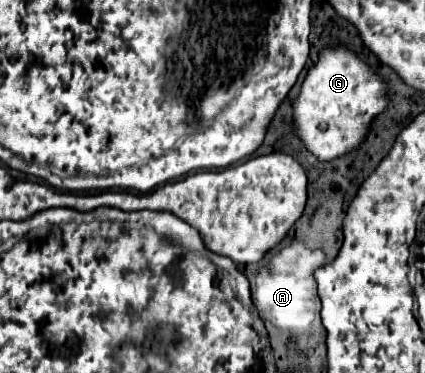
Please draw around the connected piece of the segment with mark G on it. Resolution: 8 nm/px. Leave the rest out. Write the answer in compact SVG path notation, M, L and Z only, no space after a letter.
M345 47L325 49L317 65L311 67L305 77L301 95L293 105L293 121L305 147L317 159L331 161L347 151L353 151L359 141L365 139L369 121L373 121L377 113L385 111L385 105L385 85L369 65L365 65L353 51Z

